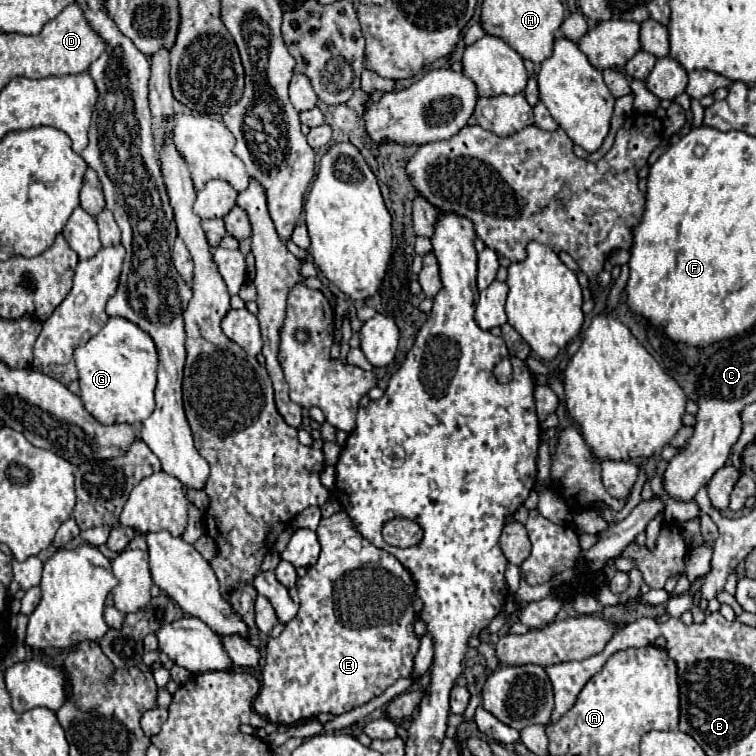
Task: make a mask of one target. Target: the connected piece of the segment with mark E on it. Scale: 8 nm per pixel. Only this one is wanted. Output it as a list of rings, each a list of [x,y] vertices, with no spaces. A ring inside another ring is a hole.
[[[335,512],[333,516],[323,518],[315,532],[321,544],[319,560],[315,566],[307,568],[307,574],[303,578],[297,580],[297,590],[301,598],[297,616],[289,624],[285,624],[279,638],[267,640],[263,686],[257,694],[257,700],[253,702],[253,708],[261,716],[265,716],[269,722],[285,726],[305,722],[319,712],[329,712],[337,716],[369,702],[375,696],[381,696],[385,688],[411,674],[413,658],[419,650],[419,638],[413,632],[415,582],[411,574],[403,568],[403,564],[393,554],[365,540],[351,526],[351,520],[349,516],[345,516],[345,512]],[[357,594],[365,600],[365,606],[361,604],[361,610],[367,610],[367,622],[363,626],[351,628],[349,618],[353,608],[349,608],[349,602]]]

